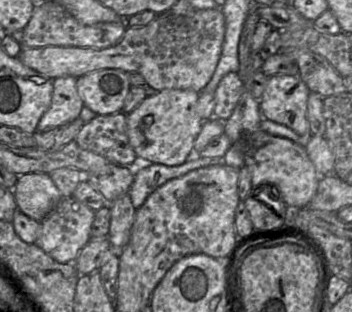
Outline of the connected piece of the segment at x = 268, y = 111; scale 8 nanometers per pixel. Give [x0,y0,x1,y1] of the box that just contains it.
[259,76,312,137]

